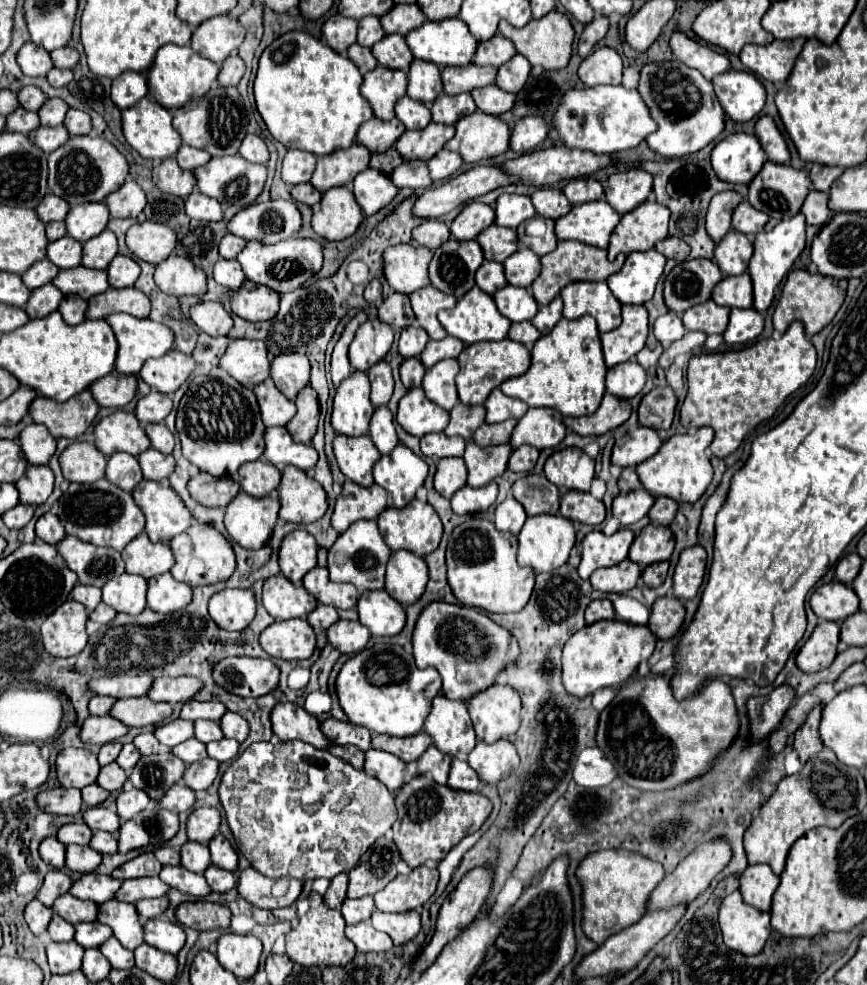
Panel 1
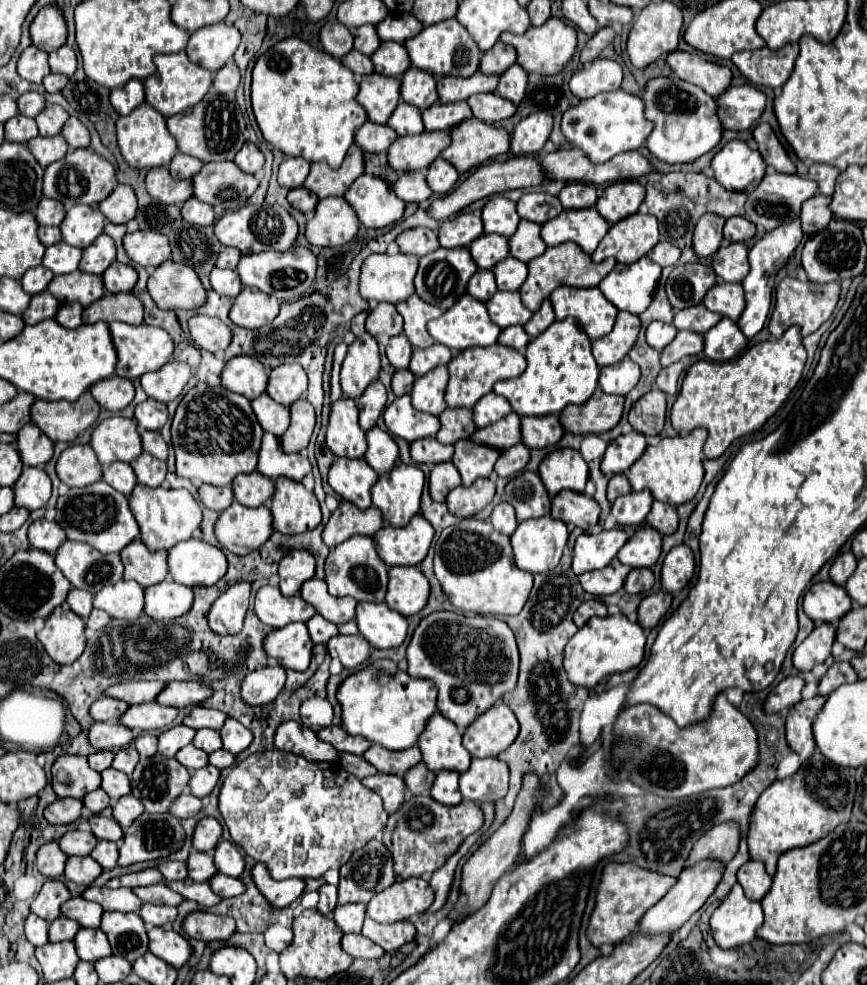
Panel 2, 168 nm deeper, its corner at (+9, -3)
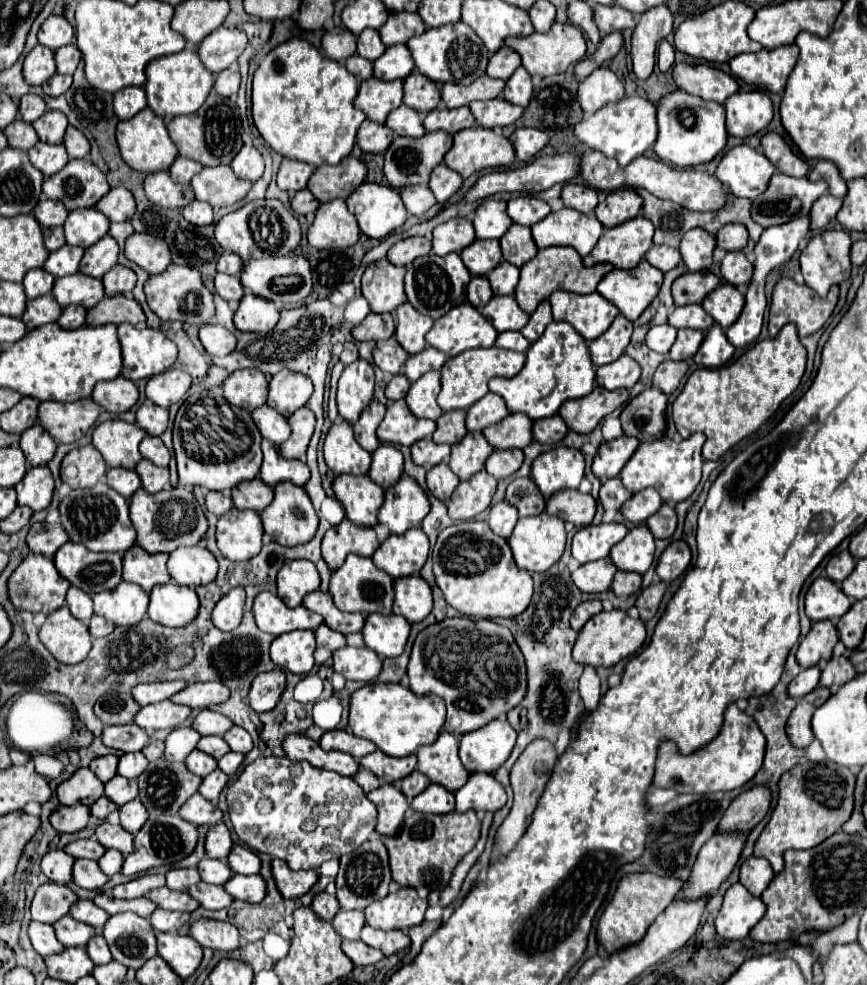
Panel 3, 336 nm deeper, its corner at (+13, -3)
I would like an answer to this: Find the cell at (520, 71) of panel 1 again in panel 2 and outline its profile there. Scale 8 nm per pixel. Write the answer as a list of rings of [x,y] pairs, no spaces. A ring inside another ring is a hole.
[[[521,65],[509,67],[509,69],[501,75],[497,93],[499,93],[503,99],[509,99],[509,101],[513,101],[513,103],[517,105],[517,103],[521,103],[521,99],[525,97],[525,91],[527,91],[527,73],[525,73],[525,69],[523,69]]]

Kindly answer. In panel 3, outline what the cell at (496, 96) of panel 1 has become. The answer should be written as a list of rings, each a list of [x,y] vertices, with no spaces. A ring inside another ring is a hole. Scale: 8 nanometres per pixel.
[[[501,97],[489,99],[489,101],[473,101],[473,103],[469,103],[469,109],[475,115],[475,121],[487,129],[511,125],[523,113],[523,107],[505,103],[505,99],[501,99]]]

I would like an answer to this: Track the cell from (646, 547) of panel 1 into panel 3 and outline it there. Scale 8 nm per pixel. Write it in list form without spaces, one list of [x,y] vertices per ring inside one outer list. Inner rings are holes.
[[[639,525],[633,527],[621,543],[617,543],[611,551],[611,559],[621,571],[645,573],[655,557],[655,537],[649,527]]]

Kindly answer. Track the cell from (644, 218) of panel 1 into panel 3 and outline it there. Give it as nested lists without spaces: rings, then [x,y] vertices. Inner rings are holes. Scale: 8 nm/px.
[[[639,215],[613,229],[603,229],[603,235],[583,263],[587,267],[597,263],[613,263],[617,269],[633,269],[651,245],[653,223]]]

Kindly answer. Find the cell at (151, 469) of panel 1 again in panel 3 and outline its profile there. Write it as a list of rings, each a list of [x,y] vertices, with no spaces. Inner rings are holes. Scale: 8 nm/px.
[[[141,459],[135,467],[135,471],[141,477],[141,487],[149,493],[157,493],[165,487],[165,483],[169,481],[169,469],[165,467],[157,467],[155,463],[151,463],[149,459]]]

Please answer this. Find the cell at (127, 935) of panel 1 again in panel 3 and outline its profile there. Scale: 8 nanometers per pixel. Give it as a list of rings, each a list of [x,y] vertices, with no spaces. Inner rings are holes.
[[[133,913],[113,915],[103,927],[103,937],[113,959],[131,969],[139,969],[147,959],[157,955],[155,933],[145,917]]]

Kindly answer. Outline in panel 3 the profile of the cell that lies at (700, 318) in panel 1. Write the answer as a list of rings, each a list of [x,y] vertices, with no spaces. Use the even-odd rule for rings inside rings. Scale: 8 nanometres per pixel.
[[[683,305],[677,307],[671,315],[669,315],[669,325],[673,325],[675,329],[699,329],[699,331],[707,331],[713,325],[713,317],[705,313],[705,309],[701,305]]]

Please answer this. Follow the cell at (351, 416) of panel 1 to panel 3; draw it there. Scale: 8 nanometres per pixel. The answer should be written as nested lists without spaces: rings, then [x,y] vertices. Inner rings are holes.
[[[345,419],[331,425],[323,443],[323,455],[327,467],[331,467],[335,475],[365,475],[371,465],[371,455],[355,441],[353,425]]]

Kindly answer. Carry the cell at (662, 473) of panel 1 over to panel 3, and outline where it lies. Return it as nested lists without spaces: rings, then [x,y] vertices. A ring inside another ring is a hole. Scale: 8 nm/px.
[[[695,433],[681,441],[661,437],[661,439],[655,439],[649,443],[641,443],[639,449],[629,459],[629,463],[621,469],[619,477],[625,485],[625,489],[631,493],[637,493],[645,487],[655,487],[663,501],[673,501],[673,503],[685,501],[695,491],[695,487],[701,479],[701,465],[703,465],[701,447],[703,447],[703,443],[705,443],[703,433]]]

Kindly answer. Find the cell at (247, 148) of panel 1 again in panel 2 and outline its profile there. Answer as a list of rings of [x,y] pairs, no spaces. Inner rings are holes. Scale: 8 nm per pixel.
[[[245,143],[243,149],[235,157],[235,163],[245,173],[259,173],[263,163],[265,163],[265,157],[263,157],[263,153],[261,153],[261,149],[257,145]]]

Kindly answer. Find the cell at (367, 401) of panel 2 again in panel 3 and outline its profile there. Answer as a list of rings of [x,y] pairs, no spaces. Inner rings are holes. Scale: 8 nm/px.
[[[371,401],[359,415],[359,419],[355,421],[353,429],[355,429],[355,439],[359,441],[359,445],[365,451],[373,451],[373,447],[379,445],[379,439],[375,435],[377,425],[381,423],[381,419],[385,417],[385,405],[381,405],[379,401]]]

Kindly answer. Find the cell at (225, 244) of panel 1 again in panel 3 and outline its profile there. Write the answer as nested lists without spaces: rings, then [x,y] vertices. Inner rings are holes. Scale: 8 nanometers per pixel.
[[[225,251],[219,261],[217,261],[217,271],[219,273],[229,273],[229,275],[239,275],[243,269],[243,259],[237,253]]]

